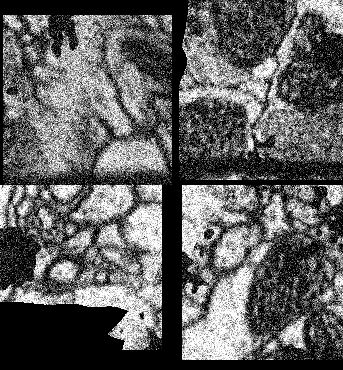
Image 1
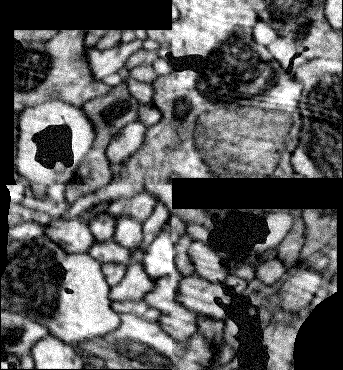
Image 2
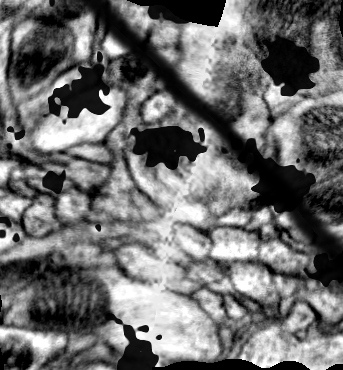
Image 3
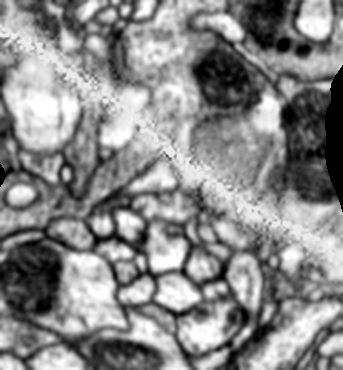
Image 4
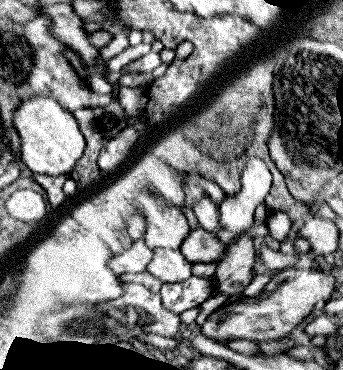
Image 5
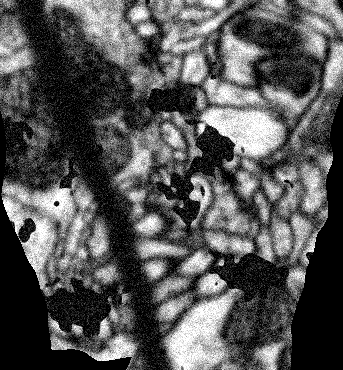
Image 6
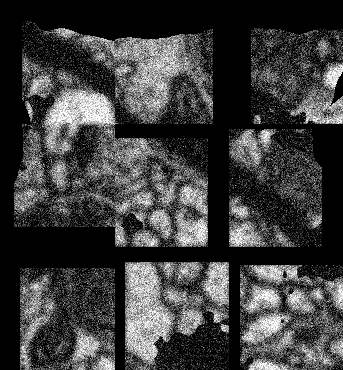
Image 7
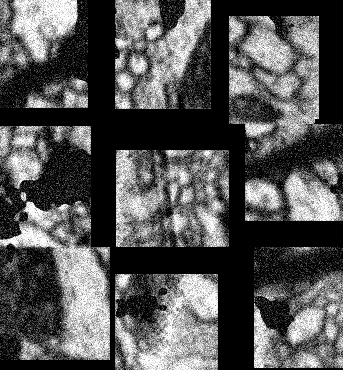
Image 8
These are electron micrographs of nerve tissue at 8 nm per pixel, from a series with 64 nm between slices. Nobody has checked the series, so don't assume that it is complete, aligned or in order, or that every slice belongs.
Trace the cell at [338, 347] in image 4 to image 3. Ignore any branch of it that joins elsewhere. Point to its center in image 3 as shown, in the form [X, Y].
[303, 314]

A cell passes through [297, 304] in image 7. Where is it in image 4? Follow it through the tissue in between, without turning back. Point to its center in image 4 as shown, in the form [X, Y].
[243, 271]

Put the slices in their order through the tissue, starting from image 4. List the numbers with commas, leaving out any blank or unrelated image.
4, 5, 2, 8, 7, 1, 6, 3

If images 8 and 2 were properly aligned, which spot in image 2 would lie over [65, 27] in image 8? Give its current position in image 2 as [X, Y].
[80, 159]

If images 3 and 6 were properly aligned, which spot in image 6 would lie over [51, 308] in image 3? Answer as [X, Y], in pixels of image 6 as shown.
[266, 319]

